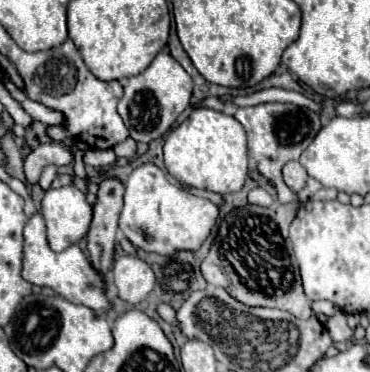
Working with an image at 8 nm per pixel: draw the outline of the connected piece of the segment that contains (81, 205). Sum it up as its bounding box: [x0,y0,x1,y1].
[41,186,93,252]

